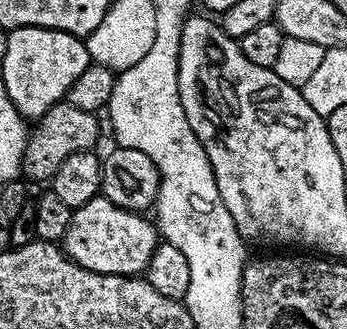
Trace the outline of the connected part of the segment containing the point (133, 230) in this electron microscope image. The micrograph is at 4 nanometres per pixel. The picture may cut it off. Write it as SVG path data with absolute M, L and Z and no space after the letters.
M94 197L72 212L69 231L65 231L61 248L71 260L94 273L116 273L122 277L142 274L161 241L158 228L147 219L144 214L130 213L109 203L107 197Z

